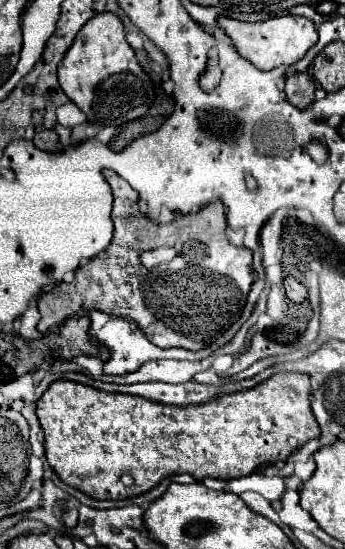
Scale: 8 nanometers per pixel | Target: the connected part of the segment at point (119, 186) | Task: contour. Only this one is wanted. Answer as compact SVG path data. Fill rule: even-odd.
M105 169L103 177L113 189L111 219L115 223L115 235L105 251L77 269L75 283L61 283L37 299L41 313L37 329L45 333L79 309L99 309L115 317L133 319L157 347L185 347L193 351L207 347L239 319L251 283L255 281L251 251L231 245L225 237L223 203L215 201L195 215L181 217L181 229L167 227L163 231L163 245L181 245L181 253L165 263L165 269L145 269L139 261L143 241L131 229L135 221L143 221L139 217L137 193L111 169Z

